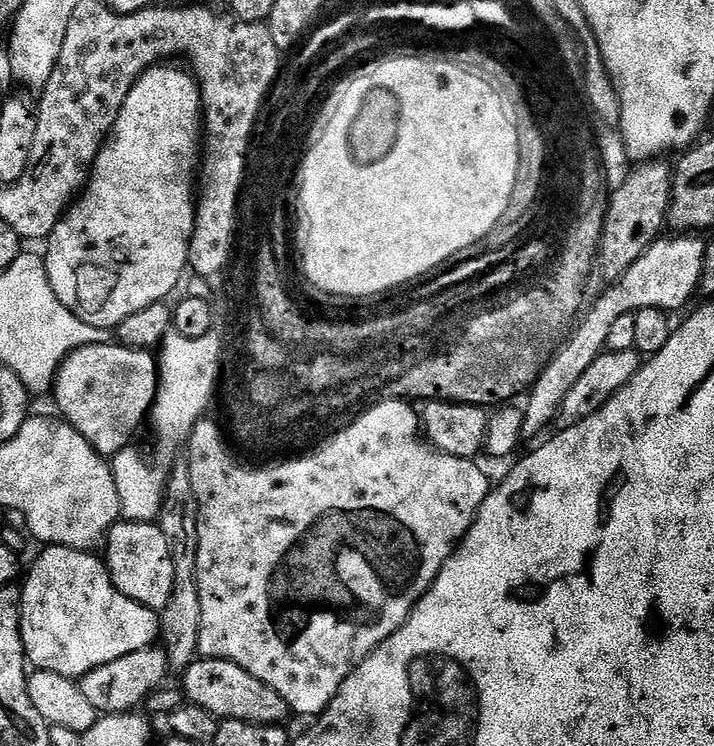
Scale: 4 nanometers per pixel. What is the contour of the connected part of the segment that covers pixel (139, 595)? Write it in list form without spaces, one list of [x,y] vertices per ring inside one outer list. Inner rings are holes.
[[[121,519],[108,532],[107,548],[108,573],[119,592],[142,606],[157,610],[170,602],[170,594],[174,594],[174,558],[170,558],[170,546],[166,546],[159,523]]]

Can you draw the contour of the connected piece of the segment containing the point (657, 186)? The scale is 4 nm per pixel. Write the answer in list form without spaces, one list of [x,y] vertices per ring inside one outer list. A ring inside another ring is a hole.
[[[663,159],[645,160],[637,163],[636,168],[617,188],[611,189],[608,197],[608,209],[606,210],[606,222],[600,239],[598,253],[598,268],[608,282],[615,282],[621,274],[648,249],[655,240],[661,239],[662,233],[668,224],[668,207],[672,201],[672,174],[673,169],[664,165]]]

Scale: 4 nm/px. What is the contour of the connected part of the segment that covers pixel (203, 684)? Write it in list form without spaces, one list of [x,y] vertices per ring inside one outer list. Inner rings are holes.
[[[197,658],[184,673],[182,673],[182,691],[187,703],[197,704],[202,710],[212,712],[221,721],[241,720],[251,724],[275,724],[285,723],[284,719],[290,716],[286,702],[278,698],[278,690],[270,690],[266,682],[258,682],[254,674],[242,670],[229,660],[210,660]]]

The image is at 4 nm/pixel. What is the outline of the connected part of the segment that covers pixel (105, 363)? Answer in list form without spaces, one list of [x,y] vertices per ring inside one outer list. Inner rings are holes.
[[[111,343],[84,344],[74,349],[62,362],[54,385],[59,415],[105,458],[113,458],[133,443],[132,435],[152,411],[160,376],[157,357],[151,351]]]

